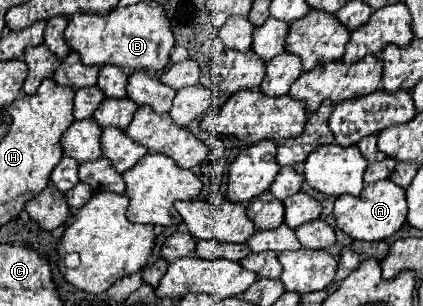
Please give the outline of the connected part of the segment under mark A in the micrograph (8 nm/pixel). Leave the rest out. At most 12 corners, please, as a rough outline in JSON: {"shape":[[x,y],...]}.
{"shape":[[390,179],[342,195],[336,225],[382,241],[406,221],[406,191]]}

